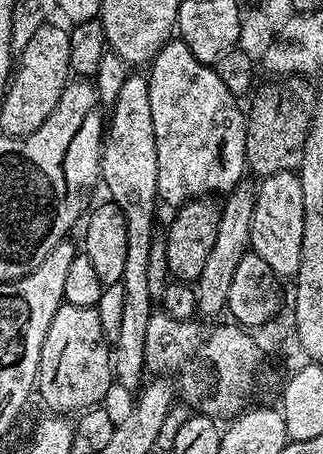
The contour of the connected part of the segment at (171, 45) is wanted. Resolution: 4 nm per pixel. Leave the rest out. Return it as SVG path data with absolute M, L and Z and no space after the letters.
M170 38L160 50L155 54L155 58L151 61L147 68L147 79L149 82L149 101L151 102L151 122L155 122L155 150L157 151L157 165L159 166L159 178L157 179L157 195L162 201L165 200L172 206L180 206L188 204L190 200L208 197L209 192L222 192L228 194L242 183L241 175L246 175L247 165L245 163L245 121L247 119L243 108L240 108L238 97L231 94L231 90L227 90L227 86L223 86L222 80L219 78L216 67L199 62L199 58L195 58L195 54L191 54L191 50L187 50L187 46L180 38Z

